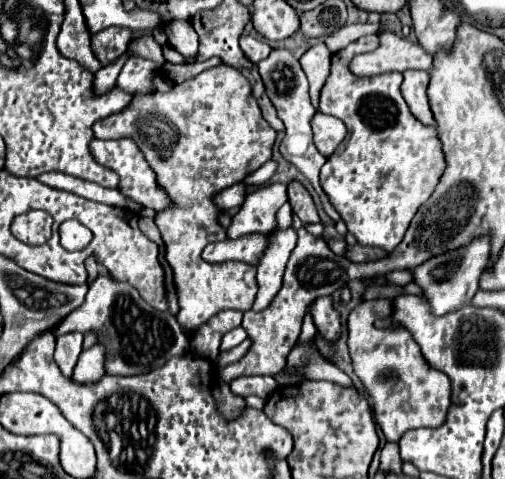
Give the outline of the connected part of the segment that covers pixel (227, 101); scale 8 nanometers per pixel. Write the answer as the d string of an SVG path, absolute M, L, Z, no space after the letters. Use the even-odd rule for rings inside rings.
M219 64L177 84L171 92L135 96L125 110L95 122L93 130L99 140L125 136L141 140L141 126L143 140L149 140L149 166L175 204L159 212L155 224L161 230L165 258L173 270L179 298L177 320L187 332L193 332L221 310L251 310L257 294L255 268L243 262L211 264L201 258L207 242L227 238L217 224L219 210L211 198L223 188L243 182L247 174L271 160L275 130L261 116L259 104L251 96L251 84L239 70Z

